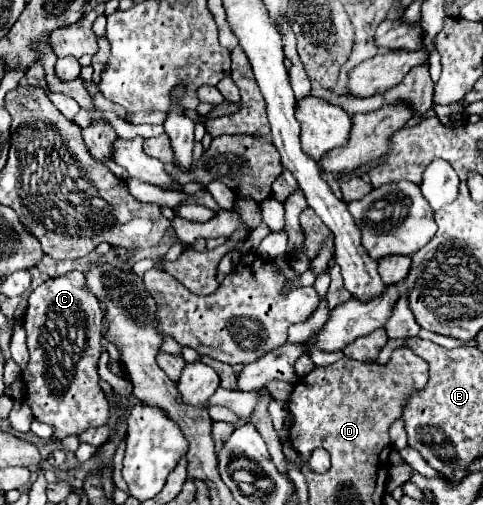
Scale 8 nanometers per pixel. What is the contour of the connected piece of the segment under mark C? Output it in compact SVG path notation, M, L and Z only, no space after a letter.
M74 270L58 278L50 278L48 282L40 284L28 296L28 308L24 316L24 328L28 334L28 350L30 362L22 372L24 380L24 400L32 408L32 414L38 422L46 422L56 428L56 438L60 440L72 434L82 434L88 428L104 426L108 422L110 410L108 400L98 384L98 358L102 352L102 322L104 312L100 308L98 298L86 288L86 278L82 272Z

